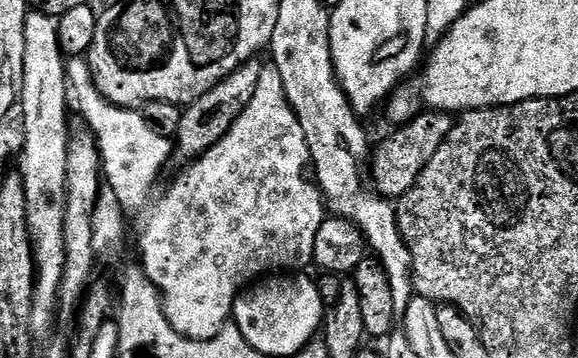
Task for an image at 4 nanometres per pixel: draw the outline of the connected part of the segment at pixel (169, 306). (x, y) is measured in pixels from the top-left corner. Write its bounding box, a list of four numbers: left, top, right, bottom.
[139,66,327,340]

